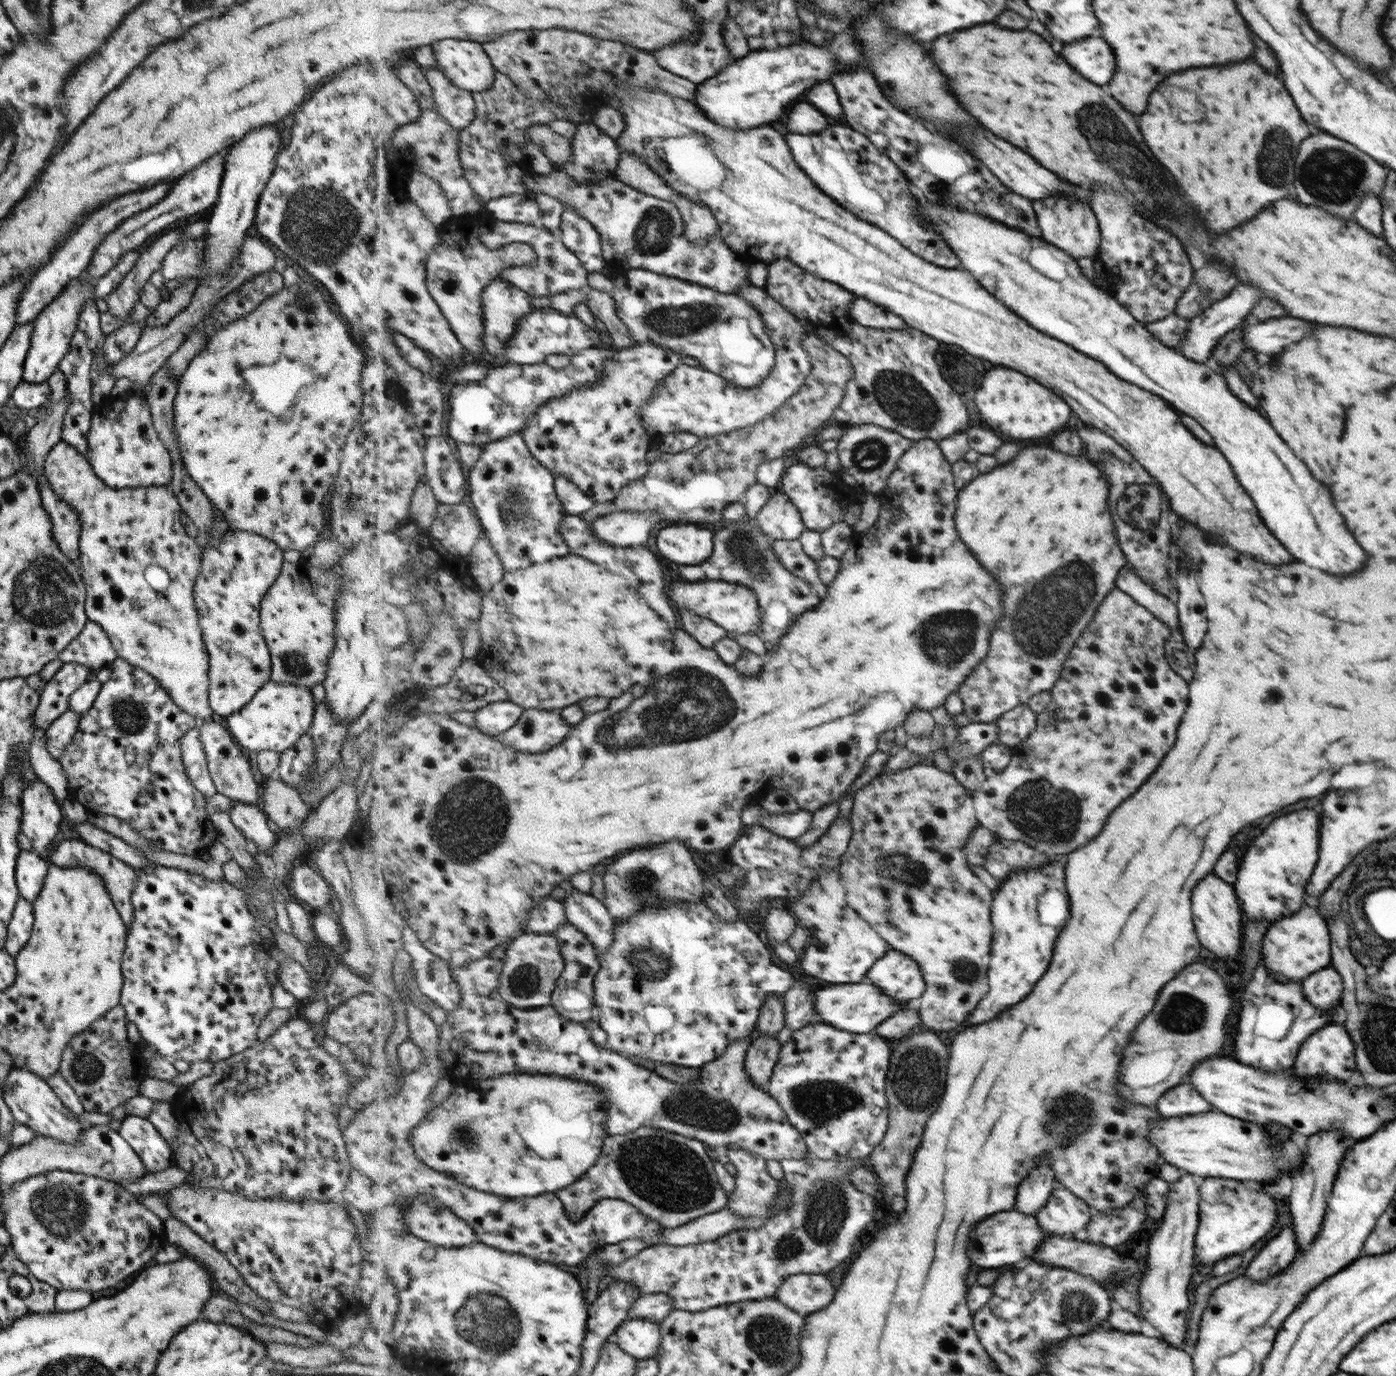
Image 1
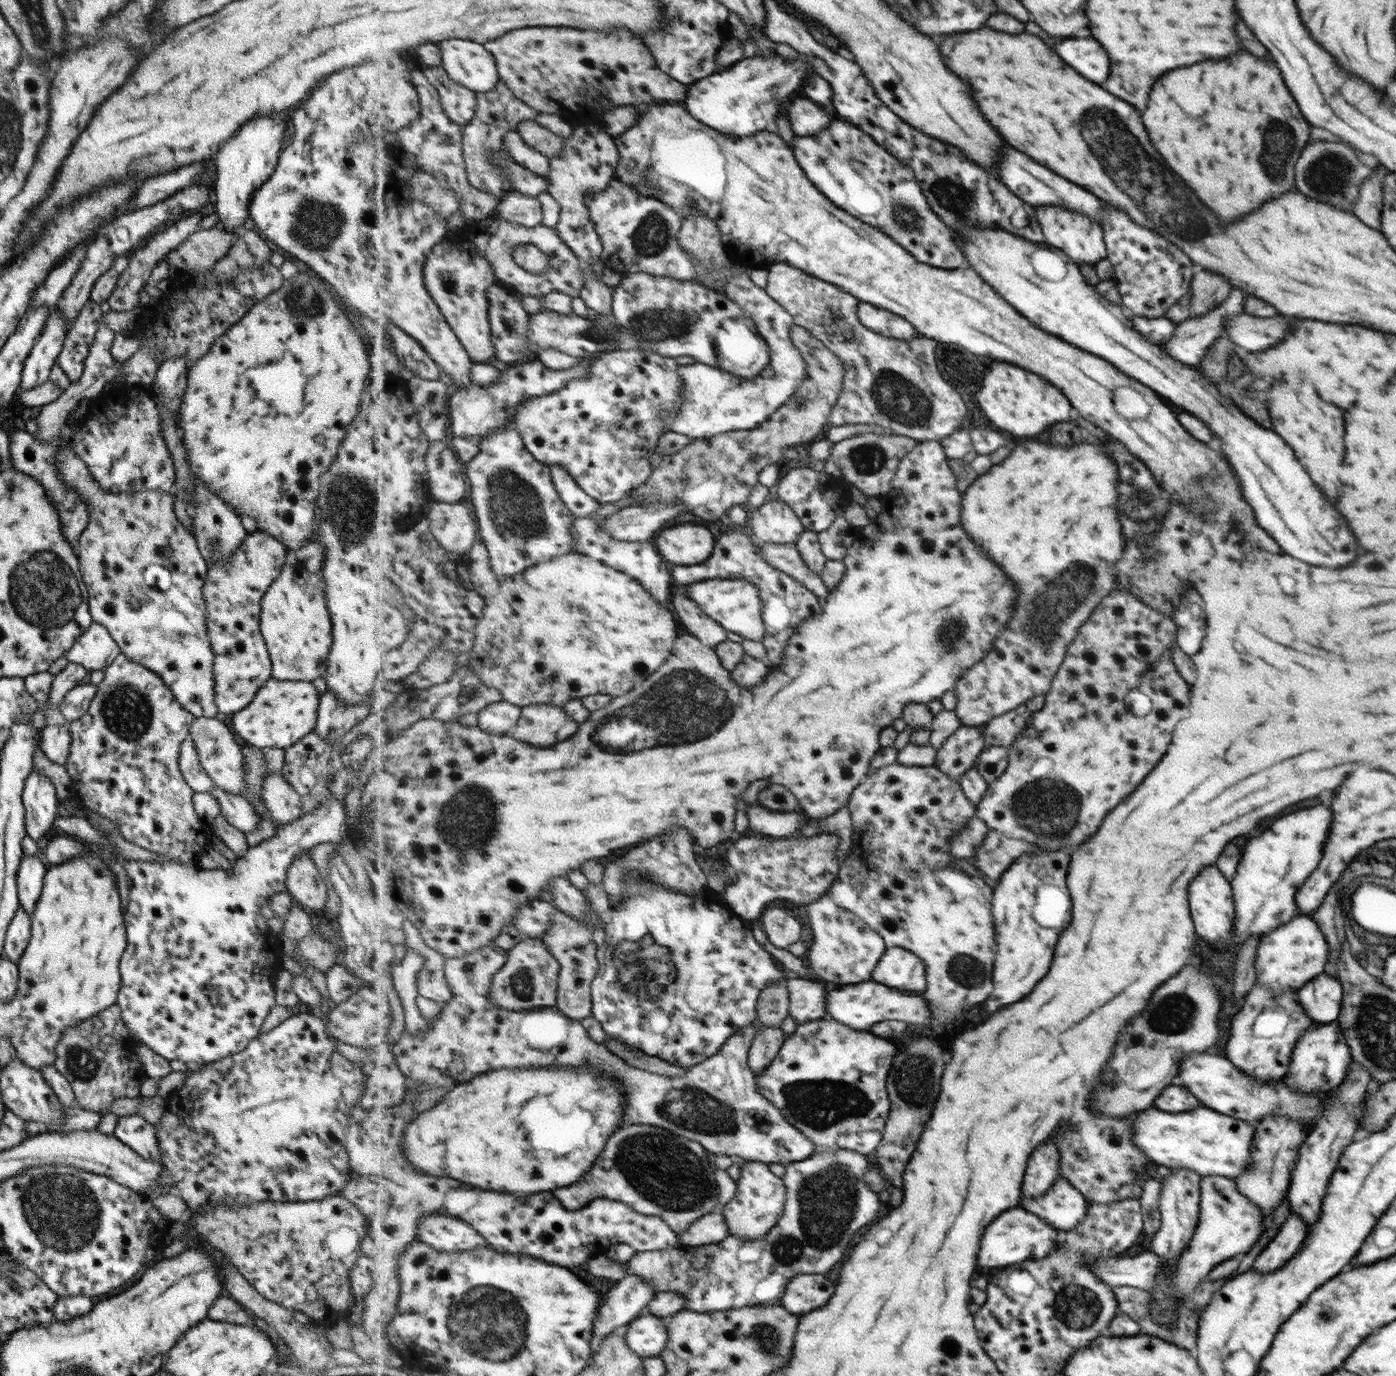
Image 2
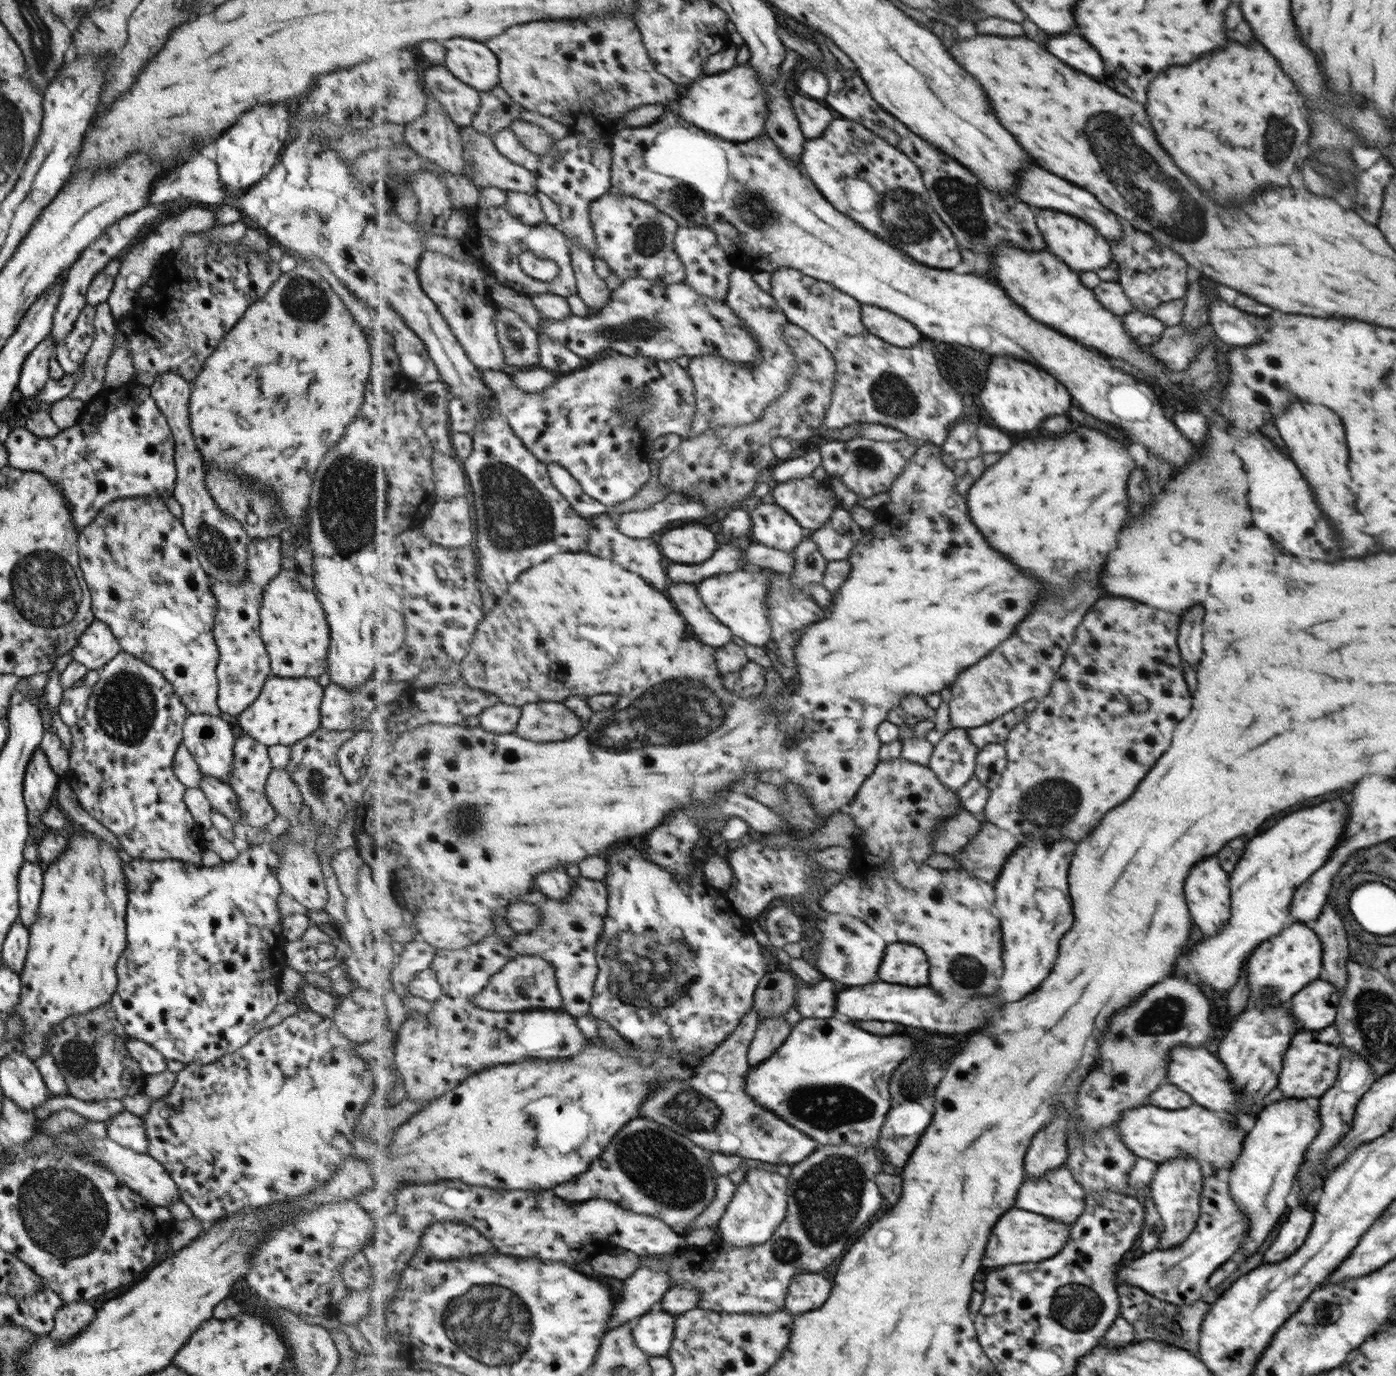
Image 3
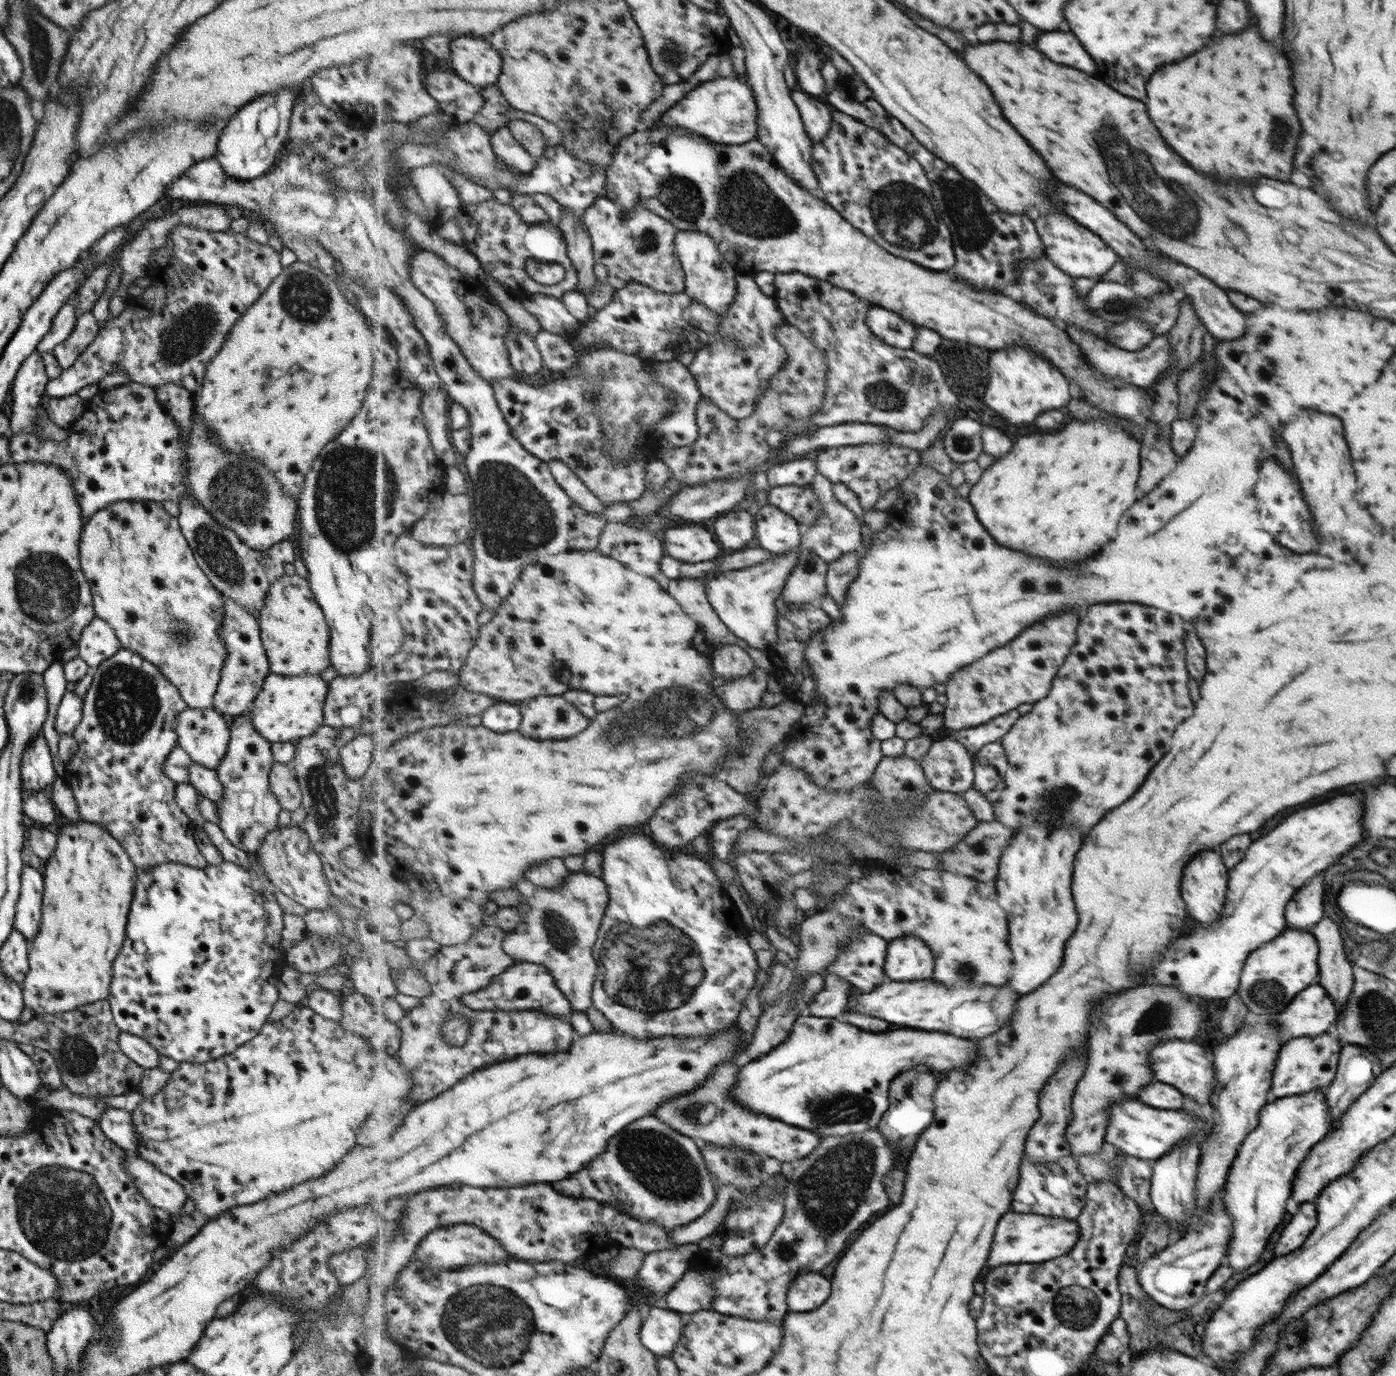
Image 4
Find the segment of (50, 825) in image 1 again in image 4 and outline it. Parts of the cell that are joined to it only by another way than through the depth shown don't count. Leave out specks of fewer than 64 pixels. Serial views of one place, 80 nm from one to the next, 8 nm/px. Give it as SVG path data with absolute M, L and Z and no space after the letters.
M42 734L30 740L30 745L23 750L20 760L22 790L31 794L48 793L55 773L51 754Z

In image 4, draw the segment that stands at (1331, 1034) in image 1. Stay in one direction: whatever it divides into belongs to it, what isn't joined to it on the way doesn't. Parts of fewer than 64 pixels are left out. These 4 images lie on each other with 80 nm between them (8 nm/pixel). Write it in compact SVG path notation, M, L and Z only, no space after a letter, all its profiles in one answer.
M1329 1031L1314 1038L1300 1036L1288 1040L1279 1050L1278 1060L1275 1062L1270 1089L1271 1094L1276 1099L1280 1099L1318 1091L1319 1089L1322 1091L1327 1089L1336 1071L1341 1047L1341 1042L1335 1040Z

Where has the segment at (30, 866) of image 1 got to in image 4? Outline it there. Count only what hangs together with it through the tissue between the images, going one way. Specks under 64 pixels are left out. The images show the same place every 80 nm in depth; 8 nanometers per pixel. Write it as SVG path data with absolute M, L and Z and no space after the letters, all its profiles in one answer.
M22 865L20 889L13 919L13 927L30 943L37 934L42 898L42 873Z

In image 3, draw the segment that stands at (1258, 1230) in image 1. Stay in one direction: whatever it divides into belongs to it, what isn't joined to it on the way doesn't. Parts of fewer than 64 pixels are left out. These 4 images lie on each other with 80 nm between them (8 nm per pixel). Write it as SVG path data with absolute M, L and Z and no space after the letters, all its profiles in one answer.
M1209 1175L1203 1179L1203 1192L1201 1198L1201 1212L1199 1213L1198 1225L1191 1230L1186 1241L1179 1246L1171 1247L1171 1250L1155 1250L1125 1260L1123 1267L1117 1268L1117 1280L1119 1284L1131 1284L1153 1298L1160 1300L1163 1306L1173 1304L1185 1306L1195 1302L1207 1289L1207 1279L1217 1267L1229 1261L1241 1250L1243 1239L1246 1237L1246 1218L1240 1212L1240 1208L1234 1203L1230 1194L1229 1184L1223 1175Z

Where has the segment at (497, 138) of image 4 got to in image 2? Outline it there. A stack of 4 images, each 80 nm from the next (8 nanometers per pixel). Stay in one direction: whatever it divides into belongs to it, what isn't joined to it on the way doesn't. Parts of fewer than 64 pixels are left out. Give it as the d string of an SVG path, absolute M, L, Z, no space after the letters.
M517 131L506 134L505 149L519 164L538 175L547 175L551 168L550 158L529 146Z

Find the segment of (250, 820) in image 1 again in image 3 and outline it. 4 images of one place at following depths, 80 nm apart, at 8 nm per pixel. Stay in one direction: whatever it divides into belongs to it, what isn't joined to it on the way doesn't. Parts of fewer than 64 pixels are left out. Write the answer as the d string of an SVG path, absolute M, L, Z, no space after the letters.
M202 774L199 789L203 791L212 809L220 812L232 824L239 822L240 811L239 805L237 805L237 797L227 784L219 782L217 778Z

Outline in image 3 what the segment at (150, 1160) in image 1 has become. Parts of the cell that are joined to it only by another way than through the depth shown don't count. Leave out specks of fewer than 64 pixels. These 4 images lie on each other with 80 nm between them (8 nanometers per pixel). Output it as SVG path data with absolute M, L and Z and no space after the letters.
M121 1111L106 1120L106 1137L123 1148L146 1154L147 1139L141 1117Z

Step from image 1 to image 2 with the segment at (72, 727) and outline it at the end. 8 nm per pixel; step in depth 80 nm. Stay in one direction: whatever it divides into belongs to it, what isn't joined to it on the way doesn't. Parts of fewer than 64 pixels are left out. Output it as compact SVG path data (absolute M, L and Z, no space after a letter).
M69 722L65 725L45 725L40 730L40 742L38 748L47 760L59 766L65 765L70 745Z

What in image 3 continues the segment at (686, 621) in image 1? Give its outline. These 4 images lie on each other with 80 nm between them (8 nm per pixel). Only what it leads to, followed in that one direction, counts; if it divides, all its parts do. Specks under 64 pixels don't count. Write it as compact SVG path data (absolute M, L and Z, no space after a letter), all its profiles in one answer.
M671 584L669 594L675 598L679 610L683 610L687 622L691 622L699 640L717 648L733 642L733 631L709 612L699 596L697 584Z

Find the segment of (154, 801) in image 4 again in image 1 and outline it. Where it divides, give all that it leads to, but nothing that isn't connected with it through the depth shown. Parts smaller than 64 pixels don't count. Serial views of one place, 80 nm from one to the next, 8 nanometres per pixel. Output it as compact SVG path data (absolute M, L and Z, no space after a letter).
M116 657L114 661L108 666L110 669L110 677L100 683L95 700L91 706L80 716L78 720L78 727L75 734L72 736L71 742L65 745L64 752L61 756L55 757L55 760L61 766L61 770L65 772L66 788L69 797L72 800L77 800L82 804L85 810L90 812L101 812L115 816L119 820L126 822L139 836L147 839L158 850L166 850L167 852L175 852L177 854L186 854L187 856L195 856L194 854L202 854L203 852L211 851L211 846L216 840L217 832L210 824L208 815L205 814L205 798L203 795L191 785L189 778L185 775L185 767L183 767L180 757L179 739L192 726L198 723L198 719L186 712L183 712L163 690L159 683L147 671L141 670L139 667L127 664L122 658Z

